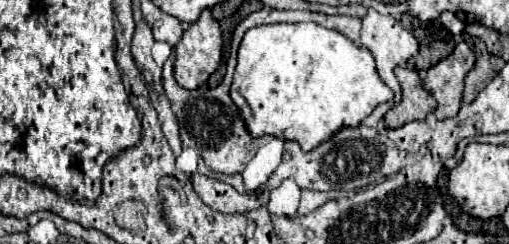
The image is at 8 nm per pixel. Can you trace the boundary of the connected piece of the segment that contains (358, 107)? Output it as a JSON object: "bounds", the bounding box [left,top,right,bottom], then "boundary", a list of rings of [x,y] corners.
{"bounds":[231,22,393,152],"boundary":[[[315,22],[299,24],[265,24],[251,28],[241,46],[239,62],[233,76],[231,98],[239,106],[251,136],[271,134],[281,140],[295,140],[307,152],[327,142],[347,126],[359,126],[381,102],[393,100],[393,92],[375,68],[375,58],[367,48],[357,46],[337,30],[323,28]]]}

